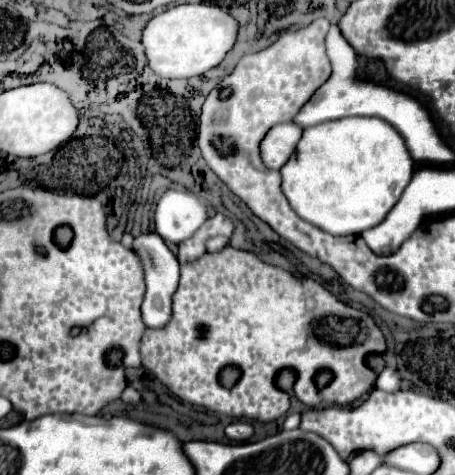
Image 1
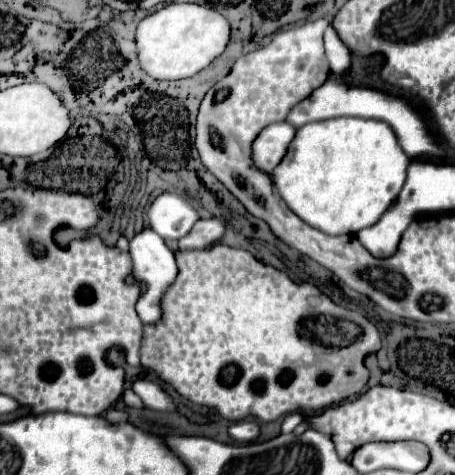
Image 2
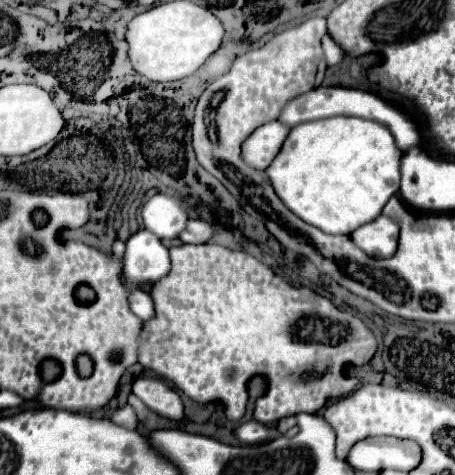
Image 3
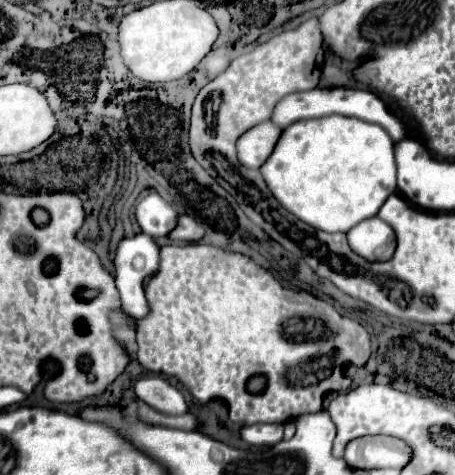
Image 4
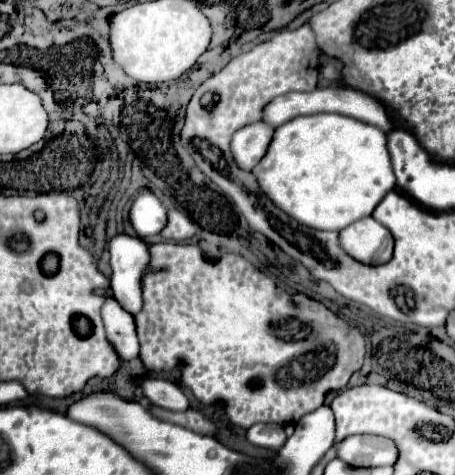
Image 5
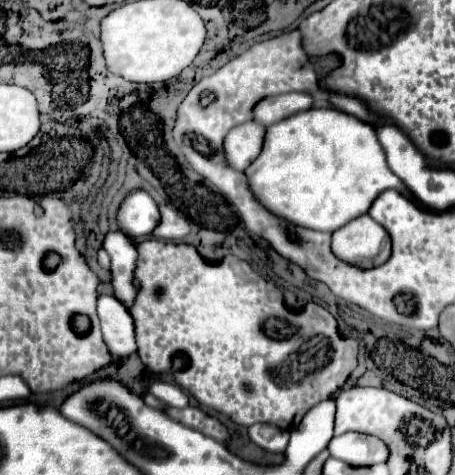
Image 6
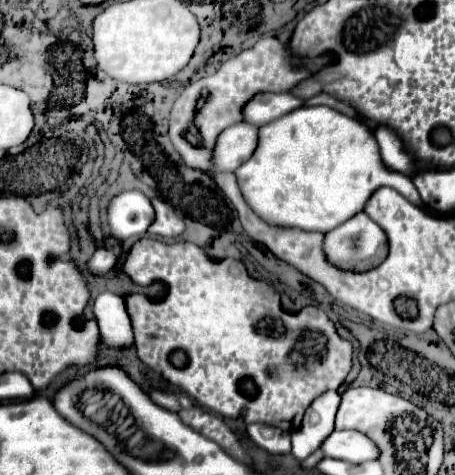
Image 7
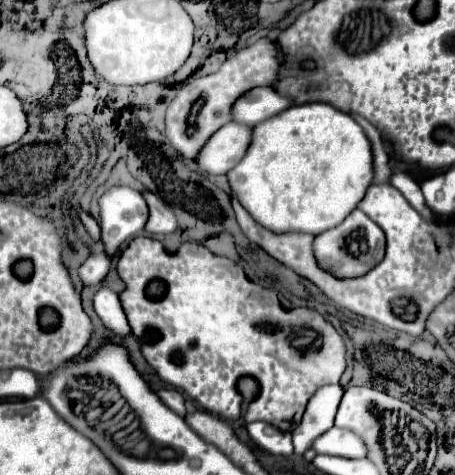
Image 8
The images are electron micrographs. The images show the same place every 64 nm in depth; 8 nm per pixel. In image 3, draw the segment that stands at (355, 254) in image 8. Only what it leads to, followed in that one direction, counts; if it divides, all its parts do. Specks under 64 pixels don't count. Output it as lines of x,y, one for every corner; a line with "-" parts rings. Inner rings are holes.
378,216
374,222
352,232
352,240
372,258
390,258
398,244
398,222
388,222
388,216

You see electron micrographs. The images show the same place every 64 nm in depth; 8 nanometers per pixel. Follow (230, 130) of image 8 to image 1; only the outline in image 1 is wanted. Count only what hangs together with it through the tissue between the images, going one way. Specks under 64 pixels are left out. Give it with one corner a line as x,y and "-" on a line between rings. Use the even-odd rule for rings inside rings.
294,122
288,124
276,124
262,140
260,144
260,152
262,152
262,160
268,168
280,170
288,158
292,156
292,152
296,152
296,144
302,136
302,128
296,126

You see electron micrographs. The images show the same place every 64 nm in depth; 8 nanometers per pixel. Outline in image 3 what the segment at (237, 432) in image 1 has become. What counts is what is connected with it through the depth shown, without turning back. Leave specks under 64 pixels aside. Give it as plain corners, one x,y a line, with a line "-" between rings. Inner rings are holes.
250,420
250,422
244,422
244,424
240,424
236,430
234,430
234,436
240,440
240,442
244,442
244,444
258,444
258,442
264,442
266,438
276,438
276,436
280,436
280,432
276,430
276,428
272,428
272,432
264,426
264,424
260,424
260,422
256,422
256,420

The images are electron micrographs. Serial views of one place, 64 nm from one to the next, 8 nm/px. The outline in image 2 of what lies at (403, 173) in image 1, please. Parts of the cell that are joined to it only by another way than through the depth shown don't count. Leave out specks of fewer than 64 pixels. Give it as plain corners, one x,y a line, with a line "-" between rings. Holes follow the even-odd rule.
332,118
298,128
288,154
272,174
276,176
276,188
288,208
306,224
326,234
356,234
358,230
376,224
388,206
398,198
406,180
408,164
410,158
400,148
396,134
388,124
364,118

